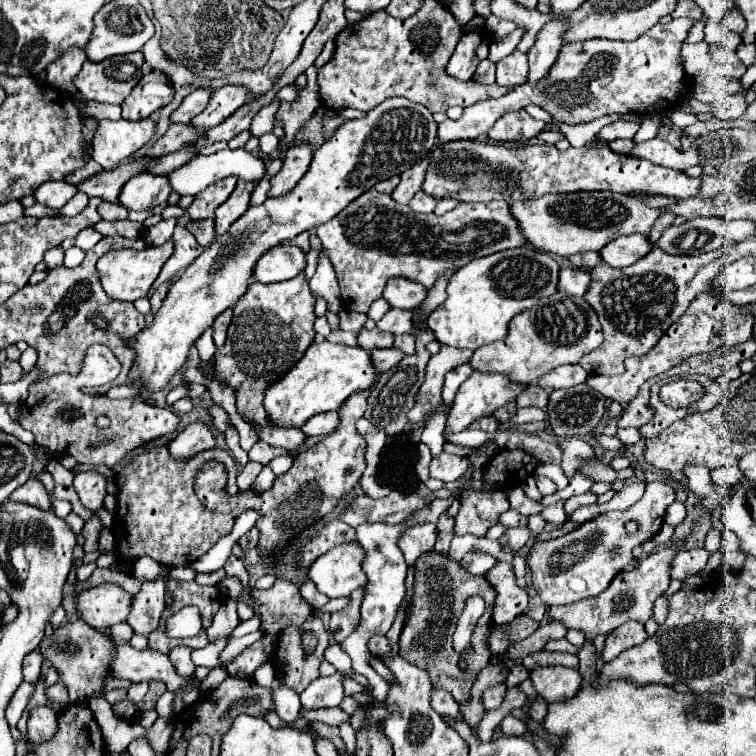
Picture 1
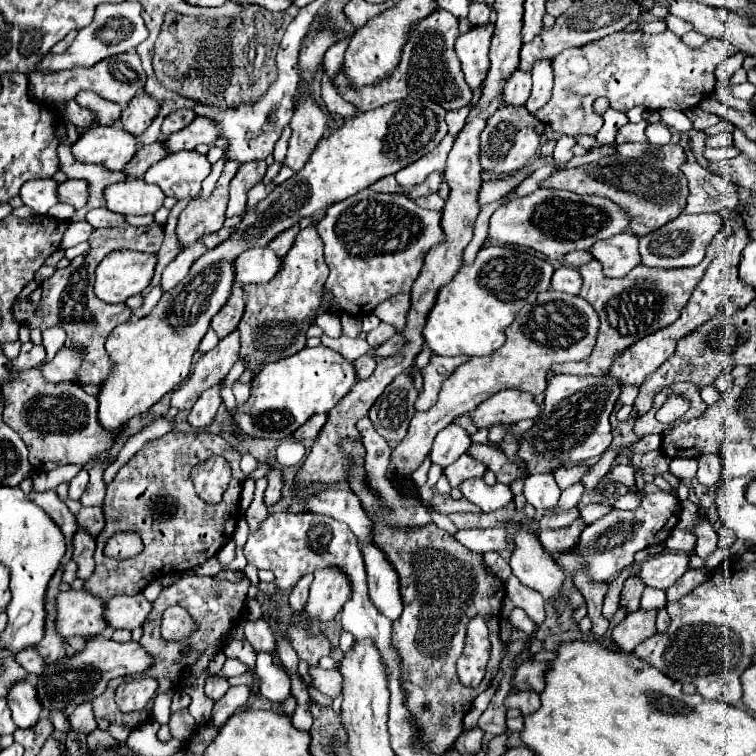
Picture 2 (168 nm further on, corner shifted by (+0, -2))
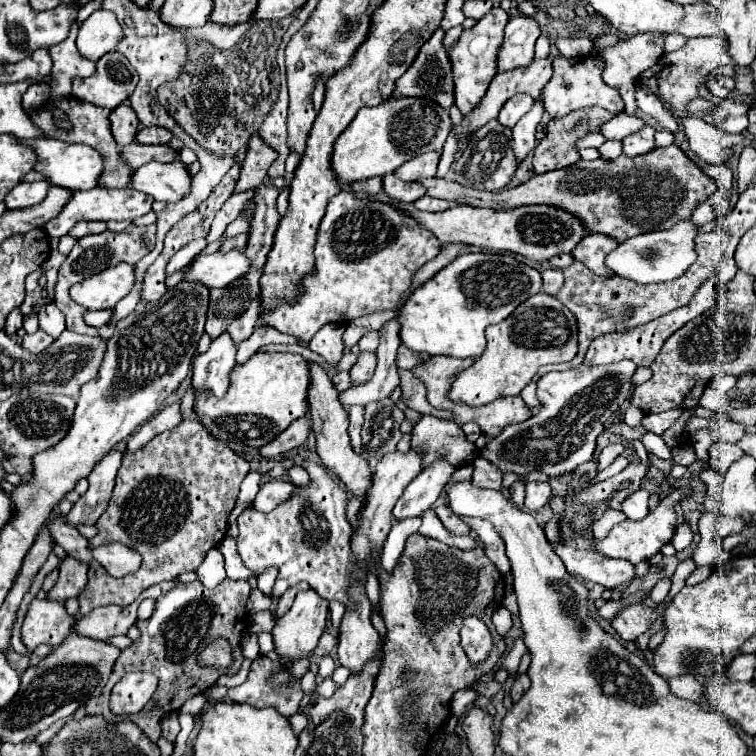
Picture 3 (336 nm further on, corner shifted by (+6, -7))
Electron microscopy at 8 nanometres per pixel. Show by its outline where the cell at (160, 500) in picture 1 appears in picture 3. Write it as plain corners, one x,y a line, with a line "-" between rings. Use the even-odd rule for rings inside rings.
182,420
174,430
158,434
142,450
136,450
136,454
124,454
108,508
96,522
98,534
88,542
88,546
96,548
108,542
124,542
140,552
142,566
134,574
128,574
124,578
112,578
100,564
90,564
86,590
82,590
82,594
78,596
80,614
88,614
90,610
106,604
130,606
138,598
138,594
152,584
158,584
162,580
174,580
182,572
196,570
202,564
206,552
224,540
228,532
228,516
234,510
240,484
248,472
248,462
234,450
230,450
226,442
216,440
196,420

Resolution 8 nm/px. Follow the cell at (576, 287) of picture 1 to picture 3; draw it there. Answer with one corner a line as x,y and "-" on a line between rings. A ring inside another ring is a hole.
544,270
542,272
542,292
550,294
550,296
556,296
562,282
564,282
562,270

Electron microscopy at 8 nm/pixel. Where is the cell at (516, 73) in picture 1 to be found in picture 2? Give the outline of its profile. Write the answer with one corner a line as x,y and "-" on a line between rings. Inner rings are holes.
520,69
508,79
506,87
504,87
504,95
502,95
502,101
506,105
516,105
516,107
522,107
528,97
530,97
530,91
532,91
532,79
530,79
530,73
520,73

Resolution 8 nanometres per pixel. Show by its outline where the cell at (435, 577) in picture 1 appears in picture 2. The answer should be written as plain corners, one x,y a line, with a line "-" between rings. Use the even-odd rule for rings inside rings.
346,437
340,441
340,449
352,461
352,469
348,473
350,489
358,495
360,503
364,505
364,511
368,513
368,517
374,523
372,525
372,533
374,533
372,541
376,547
380,547
384,551
386,559
392,561
390,565
398,573
398,581
400,581
400,597
402,597
404,609
402,609
402,615
392,623
392,647
400,655
400,669
402,669
400,681
402,681
402,689
406,693
404,705
410,711
412,725
418,733
414,747
418,751
428,751
432,755
440,755
462,733
464,715
470,711
472,701
488,687
490,679
496,675
496,671
498,671
498,667
506,655
506,645
500,641
500,609
502,609
502,601
504,601
504,583
484,565
484,557
480,553
472,553
472,551
464,549
464,545
460,545
446,531
438,529
434,523
426,523
422,527
390,527
390,525
384,525
378,519
378,513
382,513
382,511
386,513
386,509
382,507
382,501
376,495
376,491
372,491
366,483
366,471
364,471
366,449
364,449
364,445
-
476,615
482,615
486,619
488,629
490,629
490,641
496,647
492,649
492,657
490,657
488,673
486,673
484,681
476,689
472,689
472,687
464,687
460,683
458,673
456,673
456,661
464,649
466,625

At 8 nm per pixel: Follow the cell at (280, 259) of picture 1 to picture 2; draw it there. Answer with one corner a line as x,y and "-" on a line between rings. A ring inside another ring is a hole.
254,247
240,253
234,261
234,283
268,283
280,271
280,257
268,247

